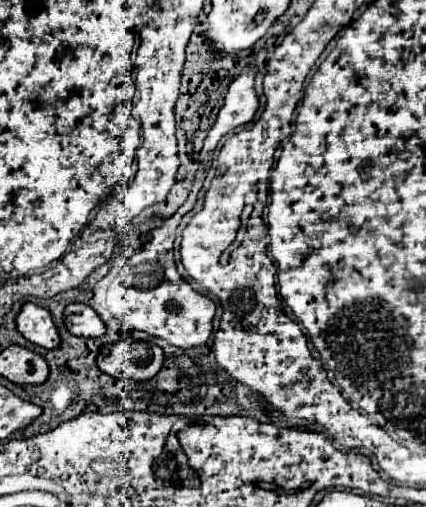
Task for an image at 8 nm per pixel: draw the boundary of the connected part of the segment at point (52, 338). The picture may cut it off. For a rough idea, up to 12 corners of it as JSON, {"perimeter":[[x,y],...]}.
{"perimeter":[[26,303],[18,331],[34,345],[56,349],[60,333],[50,311]]}

